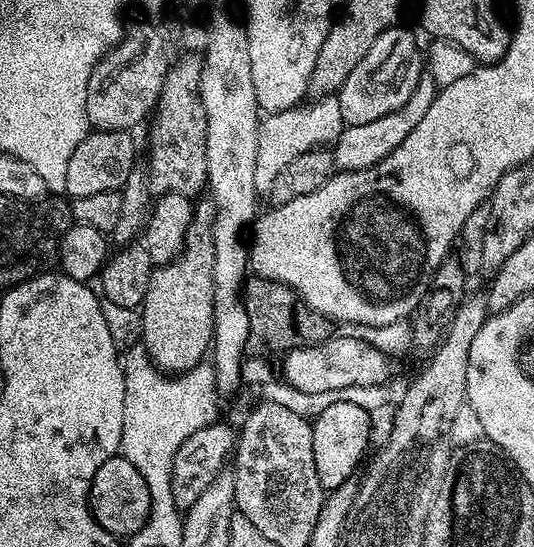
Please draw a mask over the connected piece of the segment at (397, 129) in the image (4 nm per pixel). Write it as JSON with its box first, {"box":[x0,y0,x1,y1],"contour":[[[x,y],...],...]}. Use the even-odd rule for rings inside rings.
{"box":[331,74,438,171],"contour":[[[428,74],[422,75],[411,98],[399,110],[385,114],[383,118],[375,118],[375,122],[363,122],[342,127],[338,131],[337,142],[331,150],[334,165],[340,171],[361,171],[373,168],[387,154],[394,152],[399,146],[399,142],[403,142],[403,138],[407,138],[407,134],[411,134],[411,130],[415,130],[415,126],[419,126],[423,114],[427,114],[431,102],[435,102],[438,91],[438,86],[433,79]]]}

